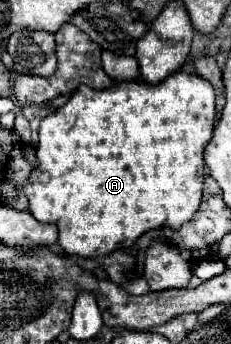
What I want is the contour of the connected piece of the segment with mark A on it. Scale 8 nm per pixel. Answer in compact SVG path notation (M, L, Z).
M175 72L167 80L163 80L157 86L151 84L139 84L139 82L115 82L109 90L93 90L87 86L81 86L73 92L73 96L67 100L67 104L47 118L41 120L39 128L39 144L37 144L37 168L29 176L25 194L29 198L29 212L47 224L55 224L59 228L59 240L63 254L69 256L81 256L81 258L97 258L111 254L119 248L129 248L135 244L137 238L141 238L145 232L155 228L181 228L185 220L191 220L191 216L199 210L201 204L201 186L205 180L205 162L203 162L203 150L207 142L213 136L215 126L215 92L207 80L199 80L193 74L187 72Z

